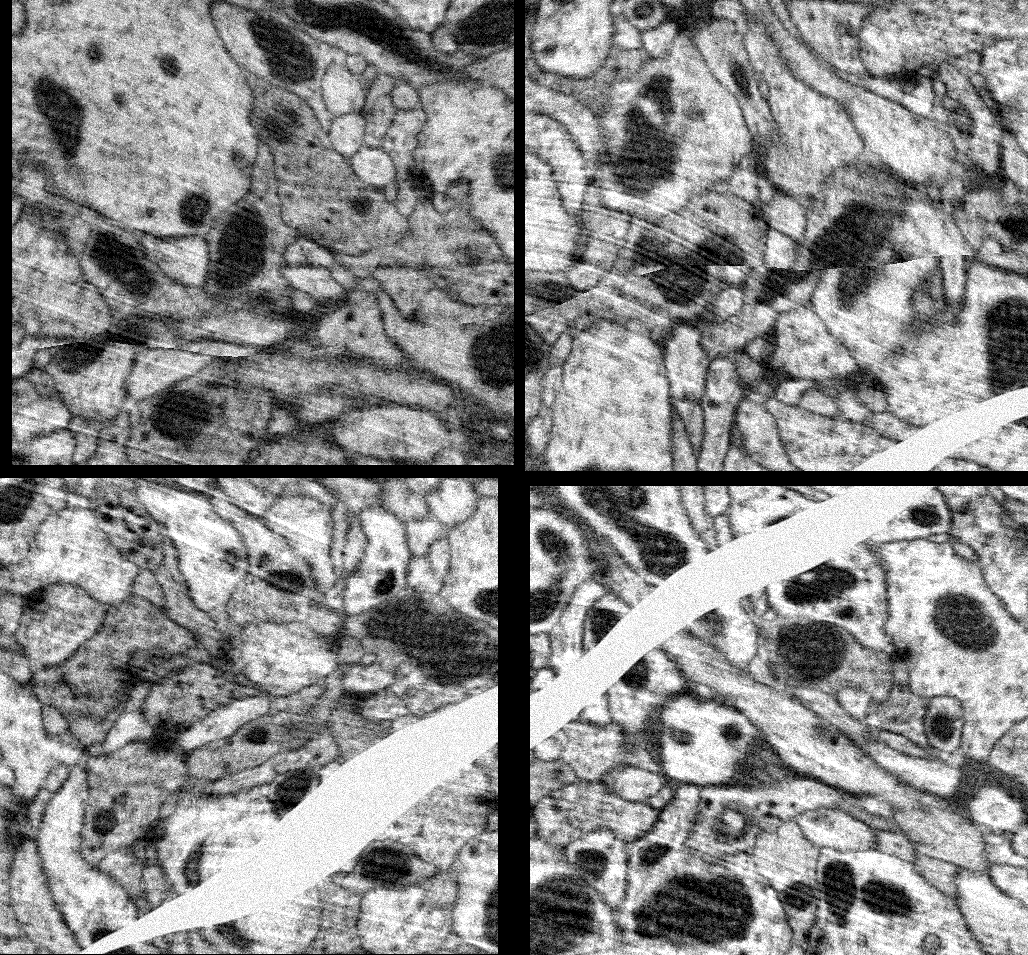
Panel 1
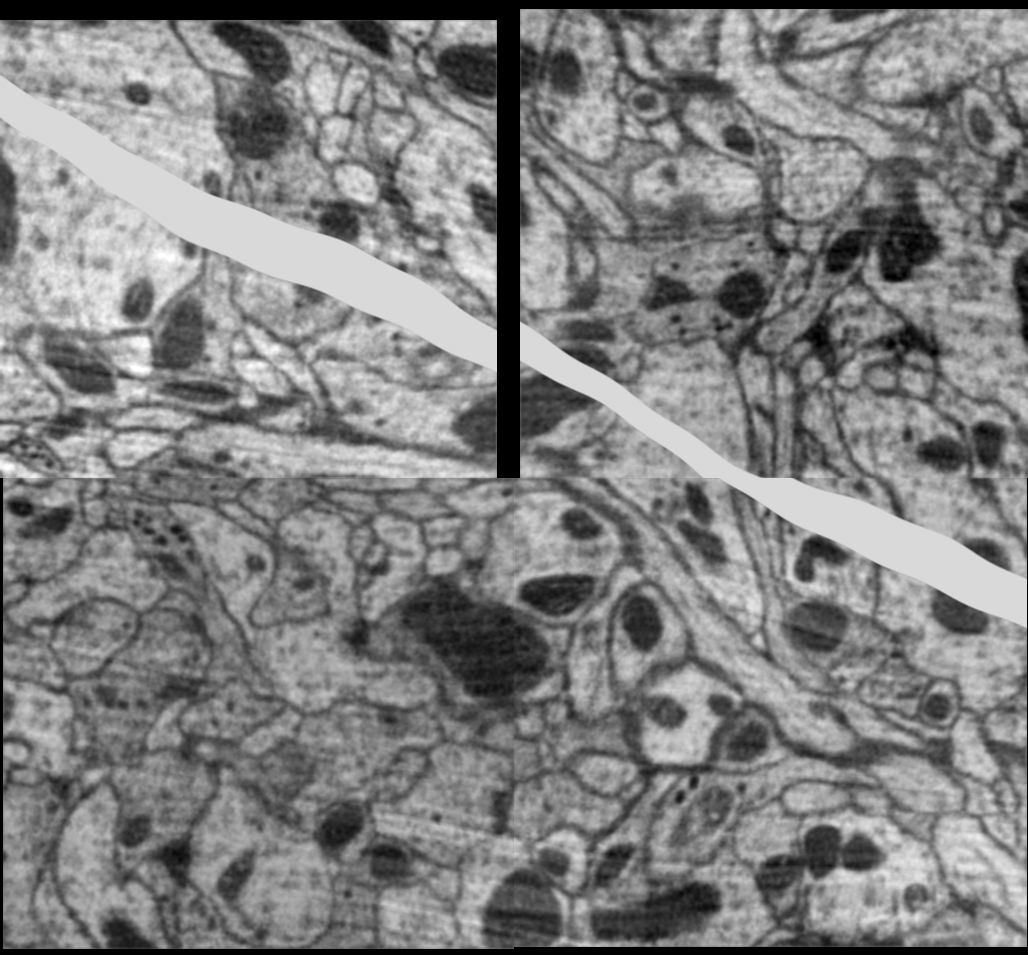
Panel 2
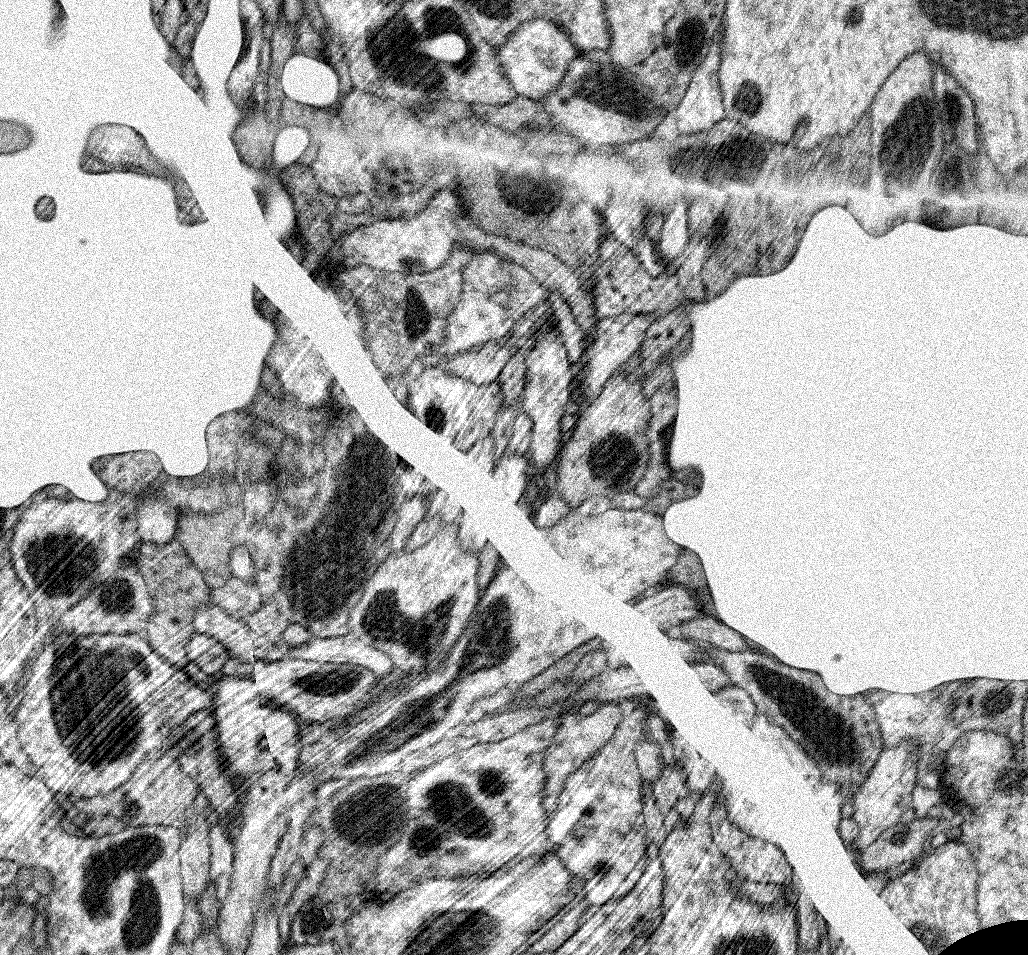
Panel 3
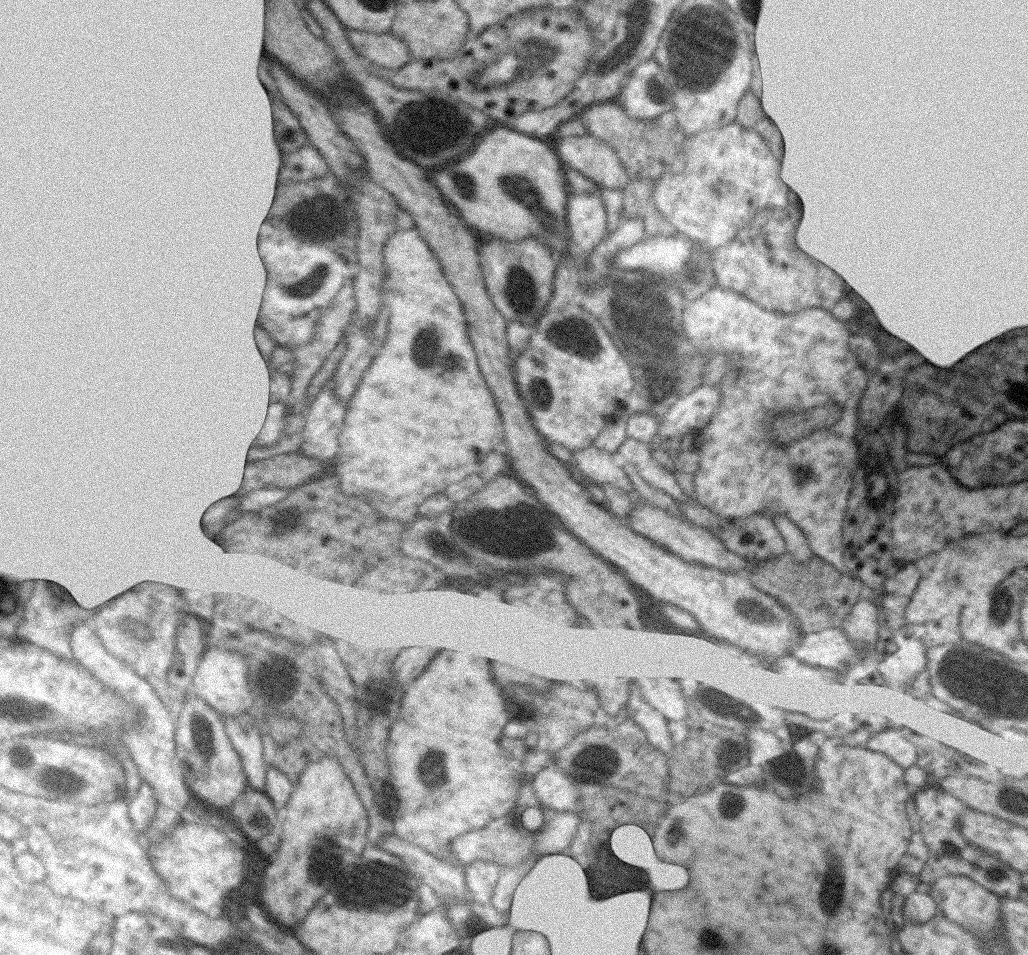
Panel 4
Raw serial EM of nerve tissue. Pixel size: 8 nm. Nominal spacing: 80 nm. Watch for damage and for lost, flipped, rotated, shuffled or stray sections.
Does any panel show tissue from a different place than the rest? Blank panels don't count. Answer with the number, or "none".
none

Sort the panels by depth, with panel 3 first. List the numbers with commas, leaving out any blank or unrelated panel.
3, 1, 2, 4

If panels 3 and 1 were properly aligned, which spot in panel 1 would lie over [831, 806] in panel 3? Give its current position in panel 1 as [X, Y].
[937, 234]

